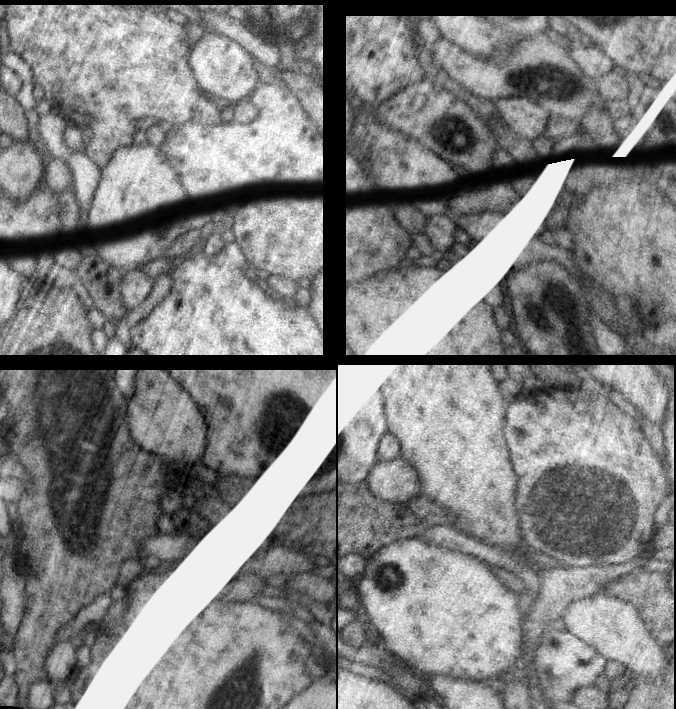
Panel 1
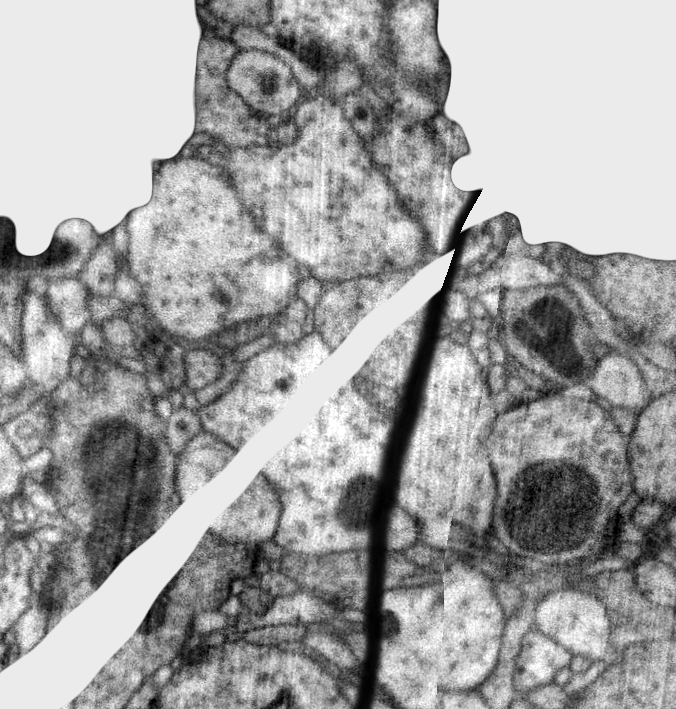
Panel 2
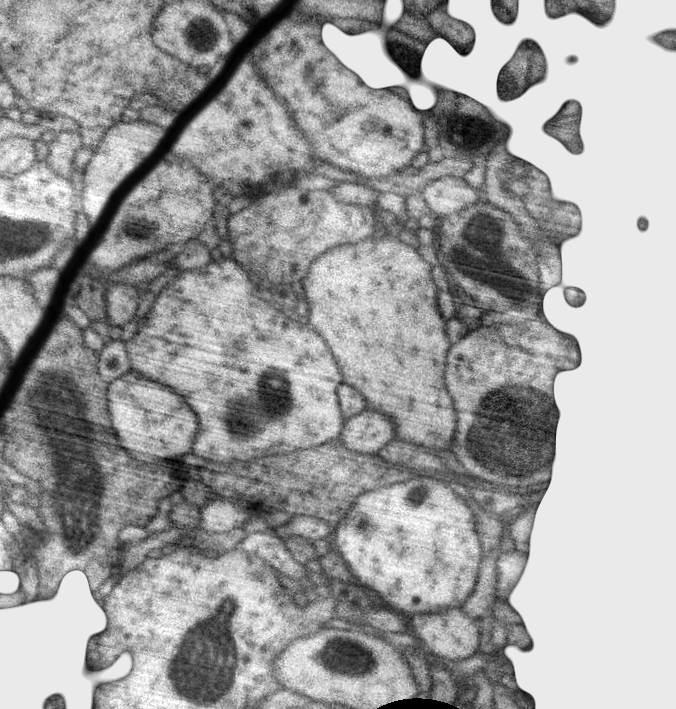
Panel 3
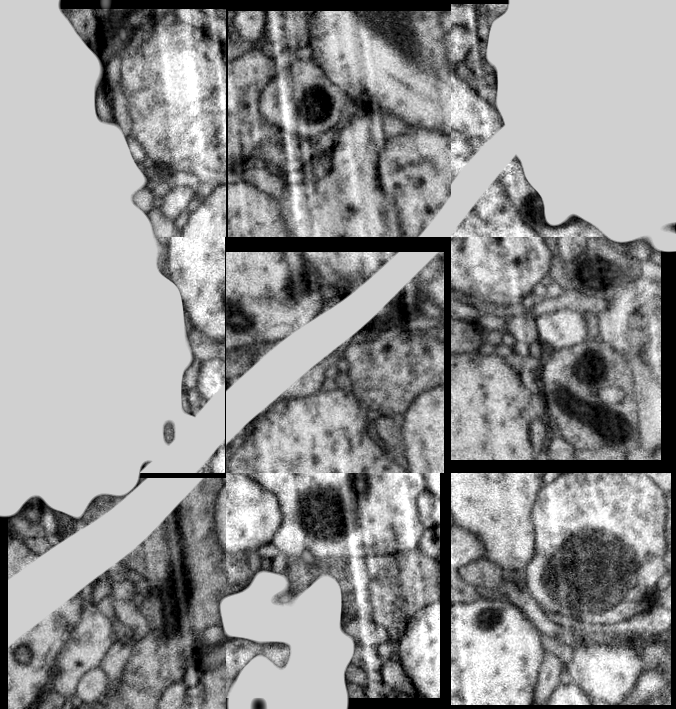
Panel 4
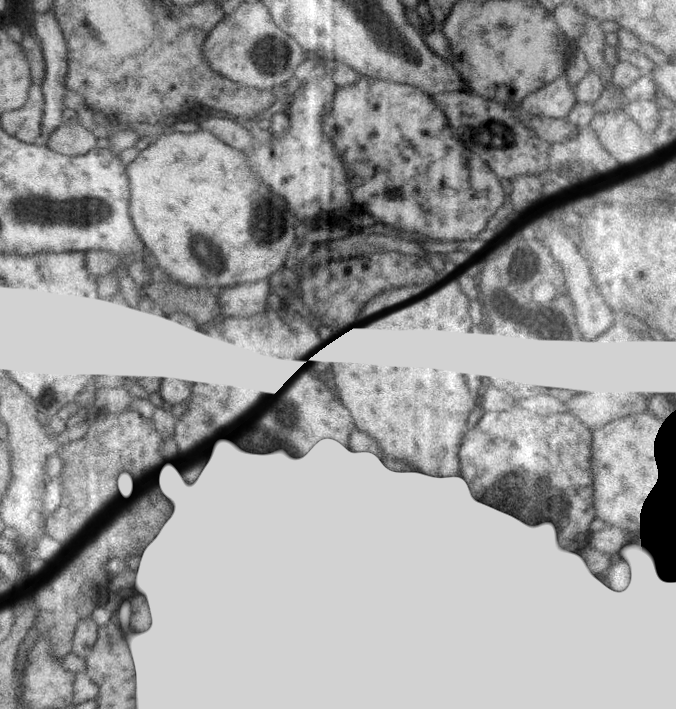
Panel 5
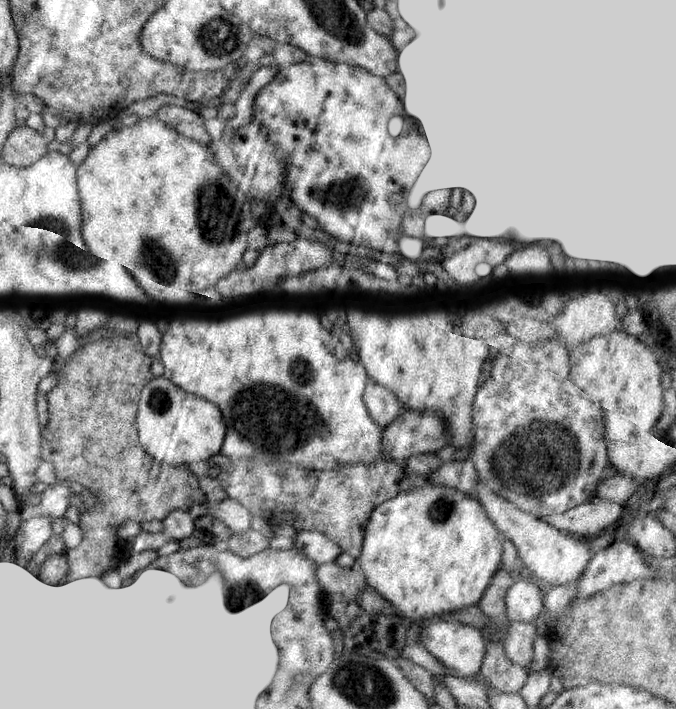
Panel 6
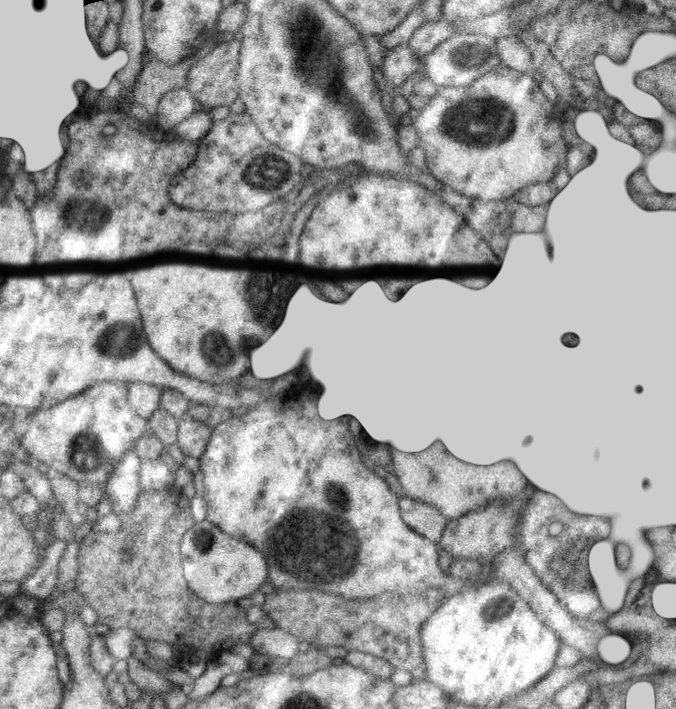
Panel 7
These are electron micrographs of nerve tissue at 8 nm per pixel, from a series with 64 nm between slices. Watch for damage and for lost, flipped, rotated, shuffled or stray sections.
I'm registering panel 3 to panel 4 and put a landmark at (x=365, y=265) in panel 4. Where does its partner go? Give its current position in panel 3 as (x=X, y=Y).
(x=258, y=153)

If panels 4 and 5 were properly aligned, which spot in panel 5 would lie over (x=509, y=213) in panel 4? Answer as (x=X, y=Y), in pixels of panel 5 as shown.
(x=442, y=138)

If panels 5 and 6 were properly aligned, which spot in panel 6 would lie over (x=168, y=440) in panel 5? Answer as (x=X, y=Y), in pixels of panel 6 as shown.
(x=153, y=355)

